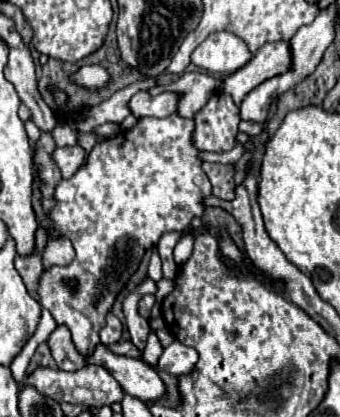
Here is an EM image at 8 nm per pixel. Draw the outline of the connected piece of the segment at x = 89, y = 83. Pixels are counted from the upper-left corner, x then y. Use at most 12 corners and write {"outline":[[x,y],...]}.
{"outline":[[82,67],[74,81],[98,89],[108,81],[106,69]]}

